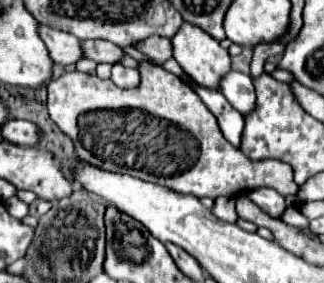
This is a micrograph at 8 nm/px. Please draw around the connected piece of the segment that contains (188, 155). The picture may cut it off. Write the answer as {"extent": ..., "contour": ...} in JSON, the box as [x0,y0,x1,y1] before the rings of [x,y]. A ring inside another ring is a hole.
{"extent":[47,62,299,198],"contour":[[[141,62],[141,64],[145,64],[145,72],[143,72],[143,82],[139,84],[139,88],[131,88],[131,90],[125,90],[125,88],[119,88],[119,86],[115,86],[113,82],[103,82],[101,78],[97,78],[97,76],[89,76],[89,74],[81,74],[81,72],[69,72],[69,74],[63,74],[61,78],[57,78],[57,80],[51,80],[51,84],[47,86],[47,94],[49,94],[49,98],[47,98],[47,110],[49,110],[49,116],[51,116],[51,120],[75,142],[75,152],[77,152],[77,156],[81,158],[81,160],[87,160],[89,164],[95,164],[95,166],[99,166],[99,168],[107,168],[109,172],[123,172],[123,174],[129,174],[129,176],[135,176],[135,178],[141,178],[141,180],[147,180],[147,182],[155,182],[155,184],[163,184],[163,186],[167,186],[167,188],[175,188],[177,192],[183,192],[183,194],[195,194],[195,196],[199,196],[199,198],[203,198],[203,196],[209,196],[209,198],[219,198],[219,196],[227,196],[227,198],[233,198],[233,196],[239,196],[241,192],[245,192],[247,188],[249,190],[253,190],[253,188],[263,188],[263,186],[267,186],[267,188],[273,188],[273,190],[277,190],[277,192],[281,192],[283,196],[295,196],[297,192],[299,192],[299,186],[295,183],[293,179],[293,172],[291,172],[291,166],[289,164],[283,164],[283,162],[275,162],[275,160],[263,160],[263,162],[255,162],[255,160],[249,160],[247,156],[243,156],[243,152],[241,150],[235,150],[235,148],[231,148],[231,144],[227,144],[227,140],[223,138],[223,134],[221,134],[221,130],[219,130],[219,124],[217,124],[217,120],[215,120],[215,116],[211,114],[211,110],[203,104],[203,100],[193,92],[193,88],[189,88],[187,84],[183,84],[175,74],[171,74],[171,72],[167,72],[167,70],[163,70],[161,66],[155,66],[155,64],[147,64],[147,62]],[[99,108],[105,108],[105,110],[121,110],[121,112],[135,112],[135,120],[131,118],[129,120],[129,116],[127,116],[127,130],[121,130],[121,132],[89,132],[89,134],[93,134],[93,136],[81,136],[83,132],[81,132],[81,128],[79,128],[79,116],[81,114],[85,114],[85,112],[91,112],[91,110],[99,110]]]}

